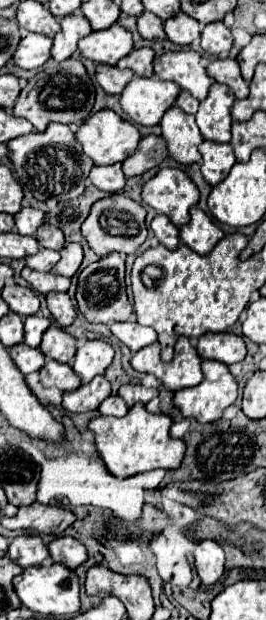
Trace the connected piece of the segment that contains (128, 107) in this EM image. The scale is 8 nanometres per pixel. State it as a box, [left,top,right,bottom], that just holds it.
[120,77,180,125]

